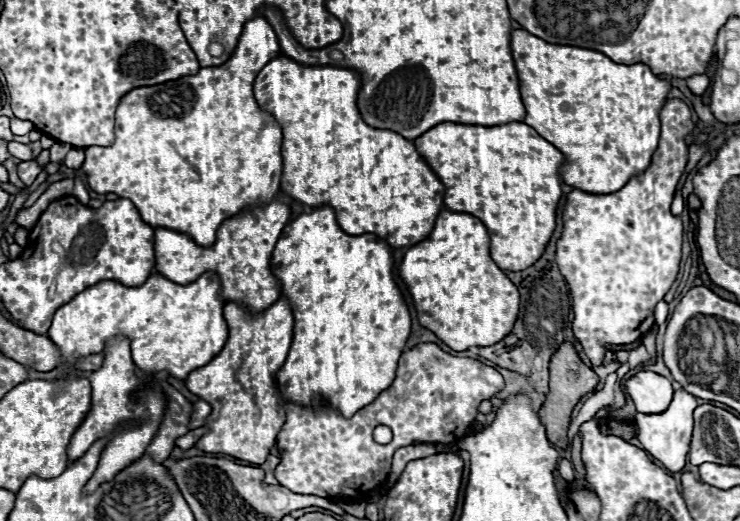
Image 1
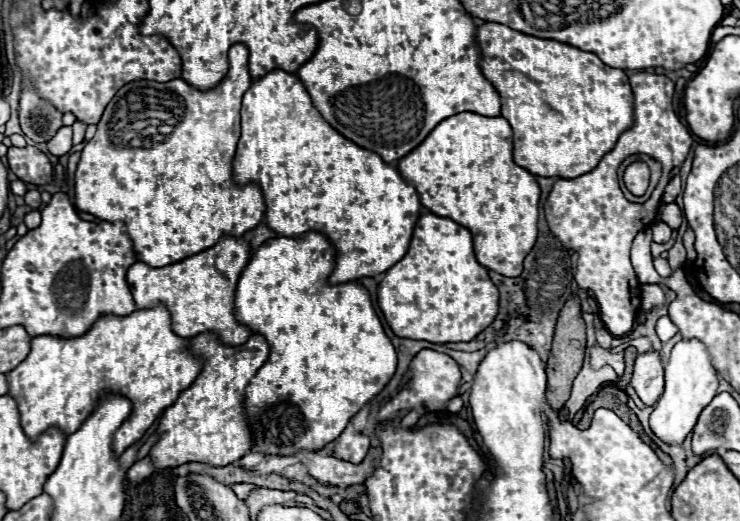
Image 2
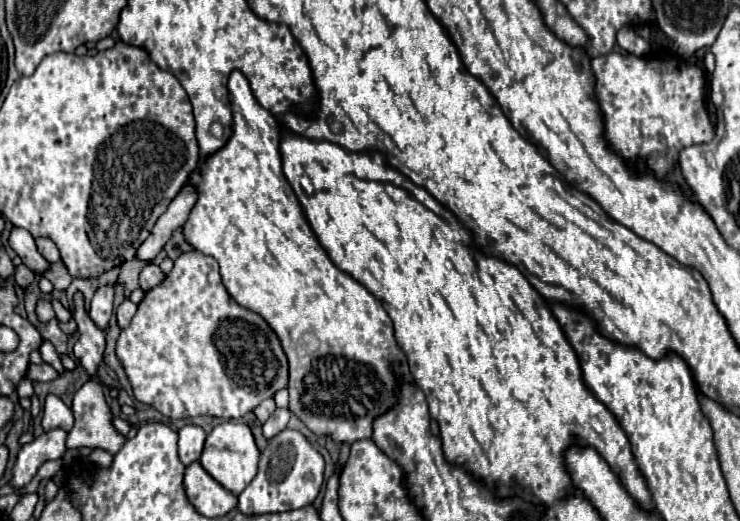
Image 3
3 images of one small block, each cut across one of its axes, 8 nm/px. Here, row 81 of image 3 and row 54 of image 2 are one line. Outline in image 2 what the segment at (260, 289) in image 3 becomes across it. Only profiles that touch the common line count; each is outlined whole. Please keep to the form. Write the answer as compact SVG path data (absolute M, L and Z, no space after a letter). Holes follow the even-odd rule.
M234 44L228 52L228 60L230 60L228 74L214 90L208 92L192 88L182 78L170 82L138 80L126 84L106 106L94 138L88 140L82 150L76 170L76 206L84 212L94 214L100 220L126 224L138 260L152 268L168 266L188 256L194 256L214 246L222 236L240 238L256 224L260 224L264 218L266 206L260 186L256 184L236 186L232 180L232 158L240 138L240 104L246 88L250 88L252 84L252 78L248 74L246 46ZM148 118L176 122L174 130L166 136L164 142L158 142L152 148L130 148L124 144L114 144L116 138L112 132L124 130L116 128L118 124L132 124L136 120Z

